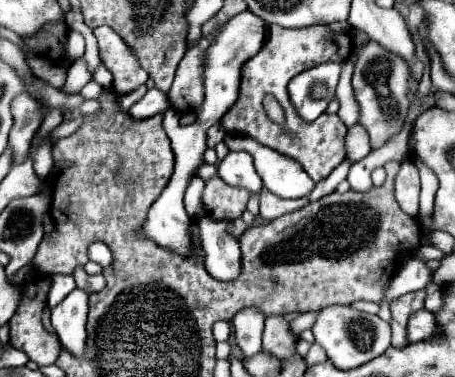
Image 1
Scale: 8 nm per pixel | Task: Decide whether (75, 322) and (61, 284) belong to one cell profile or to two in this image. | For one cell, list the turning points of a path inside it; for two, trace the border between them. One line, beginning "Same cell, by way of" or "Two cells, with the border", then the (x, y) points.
Two cells, with the border (52, 308), (59, 305), (76, 288)

